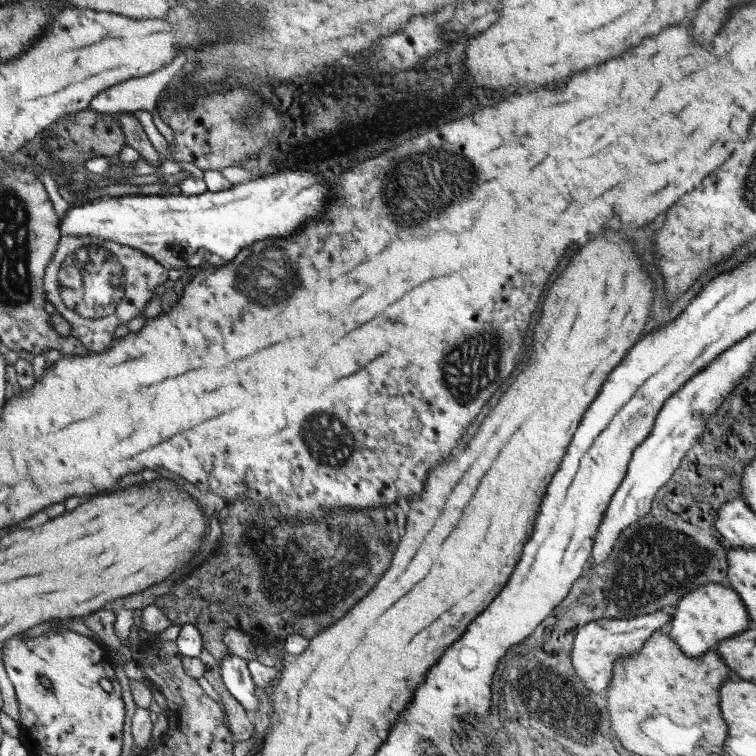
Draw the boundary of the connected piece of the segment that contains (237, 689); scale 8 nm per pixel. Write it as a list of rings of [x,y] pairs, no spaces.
[[[225,653],[220,660],[220,678],[223,686],[238,704],[250,713],[252,713],[259,704],[255,687],[249,676],[246,666],[247,662],[239,656],[231,653]]]

